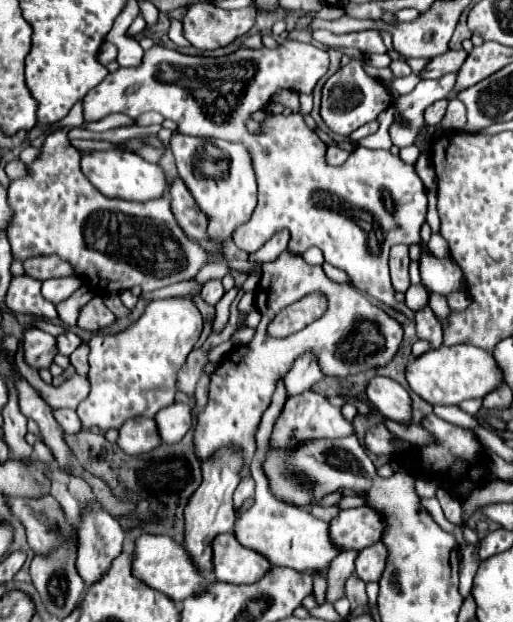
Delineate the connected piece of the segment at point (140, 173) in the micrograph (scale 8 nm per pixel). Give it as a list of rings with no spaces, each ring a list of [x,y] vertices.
[[[93,151],[89,155],[81,157],[81,171],[87,175],[87,179],[103,193],[119,199],[131,199],[131,201],[147,201],[147,199],[159,199],[159,195],[167,193],[167,187],[171,181],[165,177],[165,171],[157,163],[147,163],[141,157],[137,157],[131,151]]]

